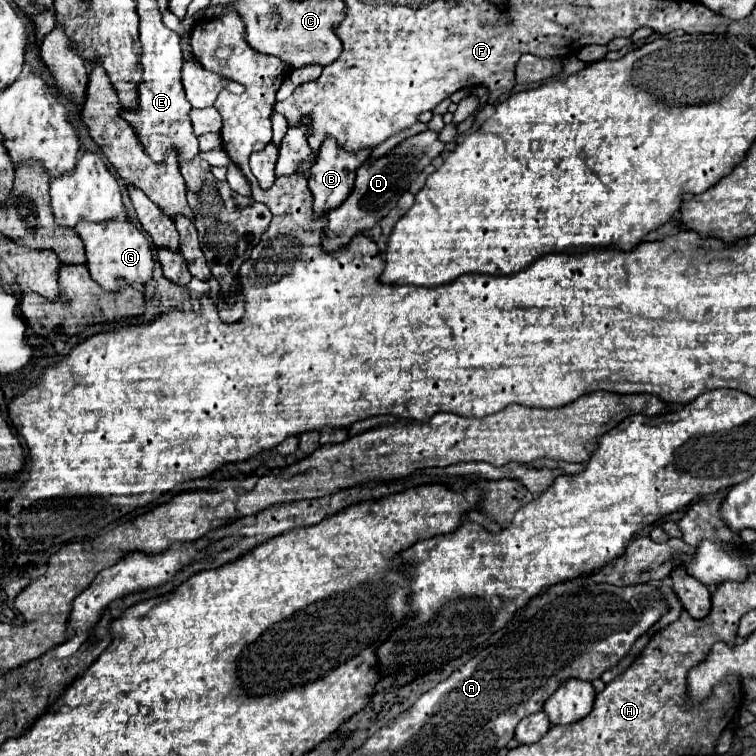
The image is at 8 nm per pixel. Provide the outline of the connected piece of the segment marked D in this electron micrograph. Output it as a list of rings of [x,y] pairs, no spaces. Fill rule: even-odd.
[[[428,129],[414,137],[408,137],[386,157],[382,157],[374,163],[364,163],[364,167],[360,167],[356,173],[356,183],[354,183],[354,189],[352,189],[348,201],[344,201],[344,205],[340,205],[340,209],[334,209],[332,213],[328,213],[328,225],[322,233],[322,249],[326,253],[338,251],[340,247],[346,247],[356,235],[374,227],[390,209],[396,207],[398,199],[402,197],[404,191],[408,191],[408,187],[416,179],[416,175],[426,165],[430,165],[430,161],[436,155],[440,155],[442,149],[444,149],[444,143],[438,139],[438,133]]]

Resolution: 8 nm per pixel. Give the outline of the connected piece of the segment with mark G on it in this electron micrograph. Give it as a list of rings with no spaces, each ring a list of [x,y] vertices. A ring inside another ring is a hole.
[[[112,219],[112,221],[102,221],[102,223],[92,223],[92,221],[78,221],[74,227],[76,233],[82,237],[84,247],[86,247],[86,265],[96,283],[100,283],[104,289],[112,291],[122,285],[120,281],[126,283],[138,283],[144,285],[152,277],[152,247],[146,239],[146,235],[128,219]]]

